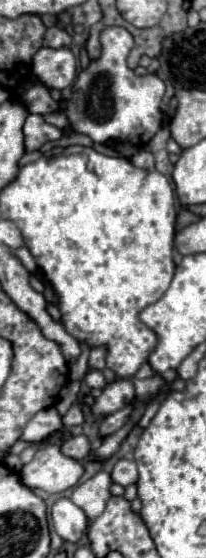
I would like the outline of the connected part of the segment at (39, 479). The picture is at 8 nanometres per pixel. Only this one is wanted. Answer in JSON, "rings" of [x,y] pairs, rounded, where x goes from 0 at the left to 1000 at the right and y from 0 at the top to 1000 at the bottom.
{"rings":[[[267,796],[189,799],[170,821],[102,842],[102,857],[141,875],[199,875],[238,885],[364,871],[393,849],[403,832],[296,814],[286,799]]]}

